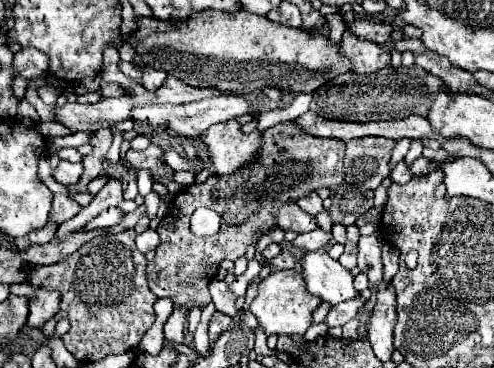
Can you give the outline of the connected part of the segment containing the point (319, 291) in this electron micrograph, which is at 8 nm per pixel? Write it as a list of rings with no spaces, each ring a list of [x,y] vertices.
[[[326,250],[306,252],[302,258],[302,274],[308,284],[308,292],[322,302],[334,306],[344,300],[354,300],[360,292],[352,284],[352,274],[338,260],[332,260]]]

